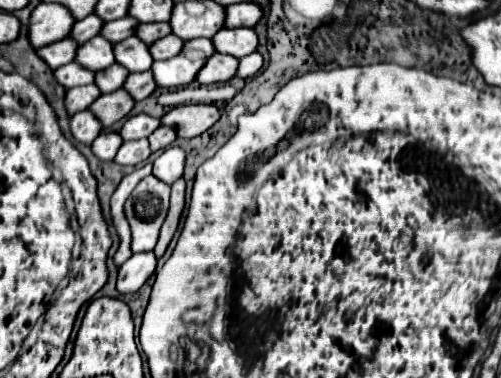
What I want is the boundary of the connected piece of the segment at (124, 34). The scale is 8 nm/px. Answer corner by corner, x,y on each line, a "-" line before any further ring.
125,16
125,18
121,18
121,20
105,22
105,24
101,26
101,30
99,30
99,36
107,38
111,44
113,44
113,42
121,42
121,40
133,36
133,26
135,26
133,18
127,18
127,16

